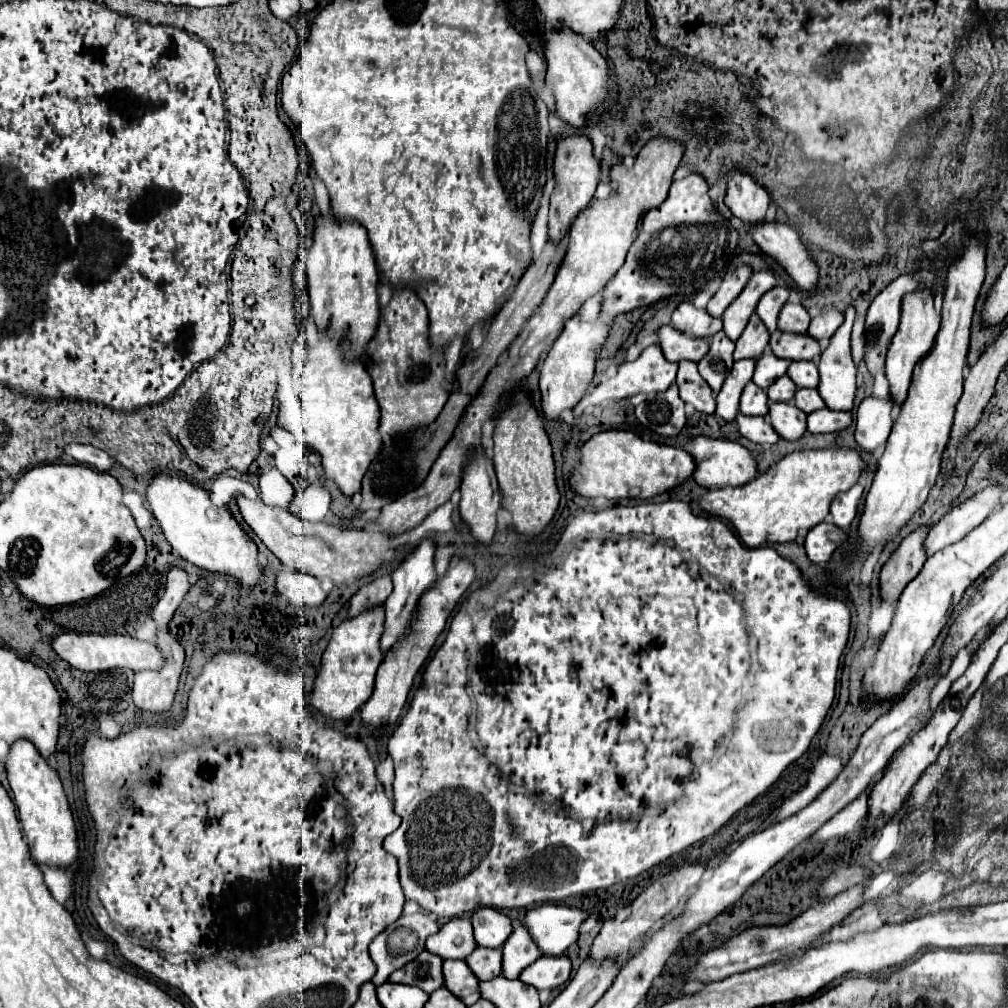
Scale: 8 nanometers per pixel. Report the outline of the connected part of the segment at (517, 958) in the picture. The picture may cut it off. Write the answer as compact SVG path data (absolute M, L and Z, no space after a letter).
M518 925L510 939L502 947L504 951L504 977L508 979L518 979L520 971L532 965L536 959L542 957L538 951L538 945L534 939L530 939L530 931L526 931L524 925Z

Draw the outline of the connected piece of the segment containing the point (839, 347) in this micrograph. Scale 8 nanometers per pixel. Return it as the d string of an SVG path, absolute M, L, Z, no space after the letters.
M846 307L846 319L820 355L818 393L828 409L850 411L856 393L856 365L850 355L850 331L854 323L854 307Z

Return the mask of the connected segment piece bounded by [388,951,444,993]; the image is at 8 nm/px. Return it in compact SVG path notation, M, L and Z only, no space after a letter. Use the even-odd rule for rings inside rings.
M422 951L418 955L418 959L408 963L400 971L394 971L388 981L390 983L414 985L414 987L420 987L426 993L434 993L436 989L444 987L442 963L444 963L444 959L440 959L438 955L434 955L430 951Z

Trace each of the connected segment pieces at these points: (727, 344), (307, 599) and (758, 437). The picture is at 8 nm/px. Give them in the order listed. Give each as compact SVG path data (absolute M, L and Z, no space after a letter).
M718 331L716 335L710 337L710 351L706 353L704 359L698 361L698 371L702 379L716 393L722 389L722 383L734 363L732 353L734 353L734 343L726 337L724 331Z
M280 569L276 573L276 591L288 597L292 603L322 605L326 599L326 591L320 587L318 579L290 569Z
M738 415L736 419L740 433L758 443L758 445L774 445L780 437L774 431L774 427L764 419L764 417L746 417L746 415Z

